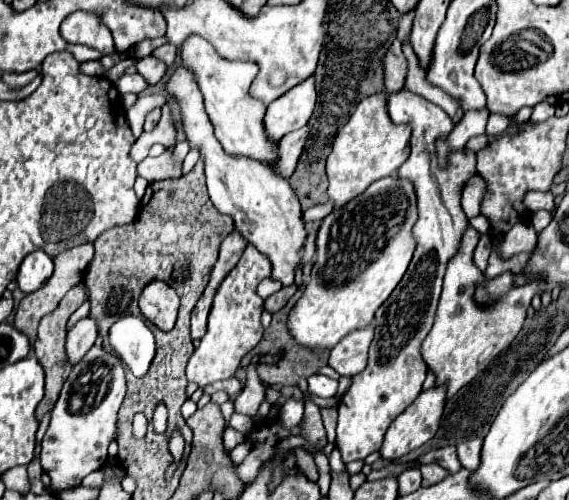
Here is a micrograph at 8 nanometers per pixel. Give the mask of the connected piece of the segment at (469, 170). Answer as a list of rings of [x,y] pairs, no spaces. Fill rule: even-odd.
[[[398,91],[398,93],[390,93],[388,95],[388,113],[390,119],[394,123],[406,123],[412,127],[412,139],[410,139],[410,147],[412,153],[410,157],[404,161],[404,165],[400,167],[398,175],[406,177],[414,183],[416,195],[418,195],[418,221],[414,225],[414,237],[416,237],[416,251],[412,257],[412,263],[406,271],[406,275],[402,277],[402,281],[398,283],[398,287],[392,291],[392,295],[378,307],[376,311],[376,327],[374,327],[374,339],[368,351],[368,365],[362,373],[352,377],[352,385],[350,389],[344,393],[344,397],[340,399],[338,405],[338,437],[336,437],[336,447],[342,453],[342,461],[350,463],[356,459],[366,459],[370,453],[378,451],[384,439],[384,433],[388,429],[388,425],[408,407],[414,403],[414,399],[420,395],[422,391],[422,383],[426,379],[426,365],[420,357],[420,345],[426,339],[428,331],[432,329],[434,323],[434,315],[436,315],[436,307],[438,307],[438,299],[440,299],[440,291],[442,291],[442,279],[446,273],[446,265],[452,259],[452,255],[456,255],[456,249],[460,249],[460,237],[464,235],[464,229],[468,227],[468,219],[460,207],[460,193],[464,189],[464,185],[468,183],[468,179],[476,173],[474,165],[476,165],[476,155],[470,149],[460,149],[456,153],[448,155],[448,169],[440,169],[438,165],[438,157],[436,157],[436,141],[440,137],[448,137],[448,133],[452,133],[454,123],[452,119],[434,103],[426,101],[420,95],[414,95],[410,91]]]

